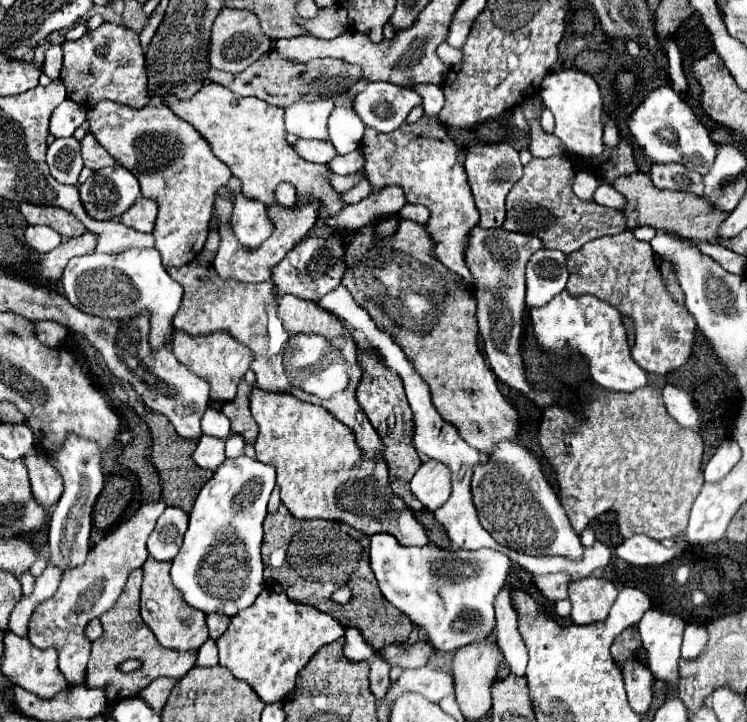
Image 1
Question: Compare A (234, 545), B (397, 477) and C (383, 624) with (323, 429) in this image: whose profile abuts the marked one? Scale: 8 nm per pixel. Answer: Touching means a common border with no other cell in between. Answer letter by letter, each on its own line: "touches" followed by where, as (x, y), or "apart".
A: touches (271, 464)
B: touches (390, 486)
C: touches (324, 519)

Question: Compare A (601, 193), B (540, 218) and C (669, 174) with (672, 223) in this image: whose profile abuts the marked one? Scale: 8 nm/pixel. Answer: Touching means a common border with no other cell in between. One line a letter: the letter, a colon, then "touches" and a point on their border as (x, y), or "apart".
A: touches (619, 194)
B: touches (623, 219)
C: touches (673, 190)

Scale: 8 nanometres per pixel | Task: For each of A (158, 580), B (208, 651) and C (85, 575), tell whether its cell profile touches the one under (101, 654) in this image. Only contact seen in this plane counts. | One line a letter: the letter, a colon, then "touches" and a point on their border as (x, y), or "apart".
A: touches (149, 627)
B: touches (196, 658)
C: touches (120, 592)

